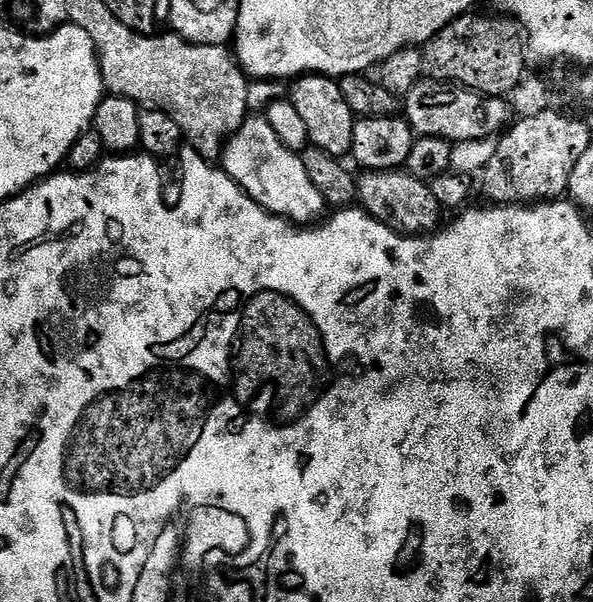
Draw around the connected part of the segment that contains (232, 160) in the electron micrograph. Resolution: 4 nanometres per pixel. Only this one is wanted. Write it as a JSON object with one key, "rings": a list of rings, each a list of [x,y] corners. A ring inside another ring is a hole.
{"rings":[[[247,115],[242,125],[227,139],[220,157],[220,167],[262,209],[283,220],[306,226],[317,221],[323,215],[322,211],[327,211],[326,199],[320,190],[316,190],[316,186],[312,186],[312,178],[308,178],[308,170],[304,170],[301,155],[280,142],[280,137],[276,130],[272,130],[265,115]]]}

